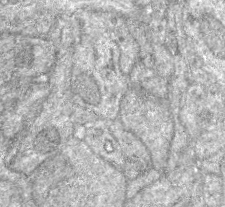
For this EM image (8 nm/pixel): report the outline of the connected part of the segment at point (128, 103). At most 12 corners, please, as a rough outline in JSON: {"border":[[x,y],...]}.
{"border":[[130,86],[119,119],[164,171],[174,135],[168,99]]}

